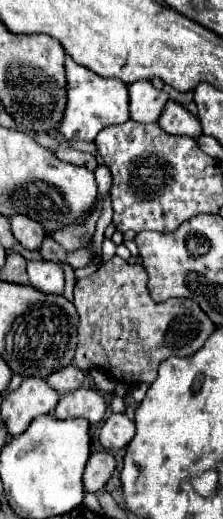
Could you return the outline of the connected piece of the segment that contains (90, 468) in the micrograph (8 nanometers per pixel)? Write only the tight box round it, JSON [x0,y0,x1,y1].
[84,450,116,492]

